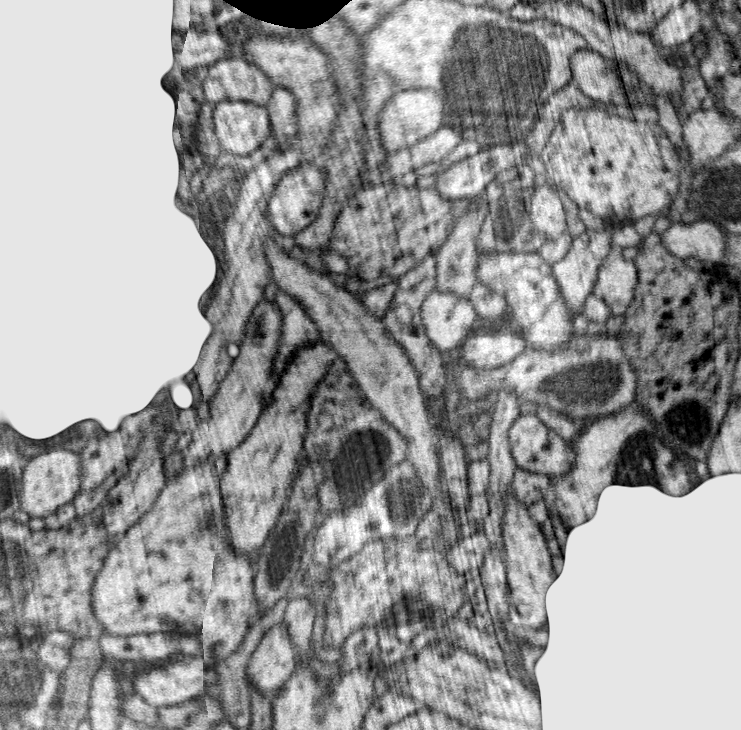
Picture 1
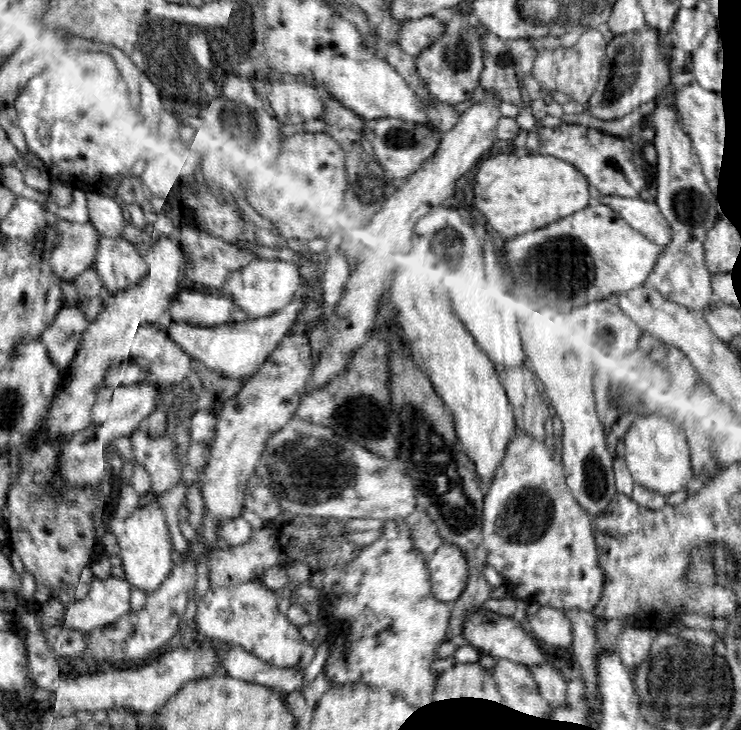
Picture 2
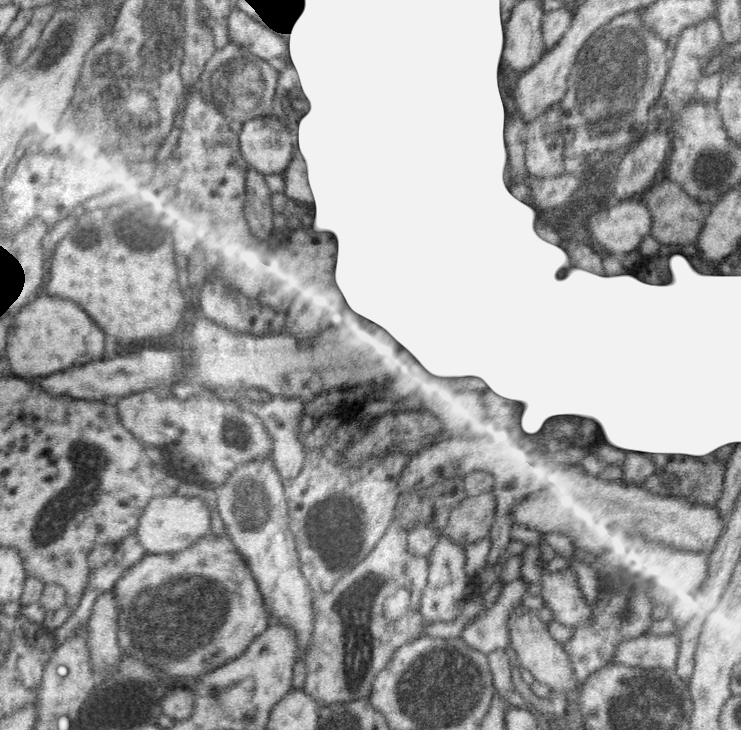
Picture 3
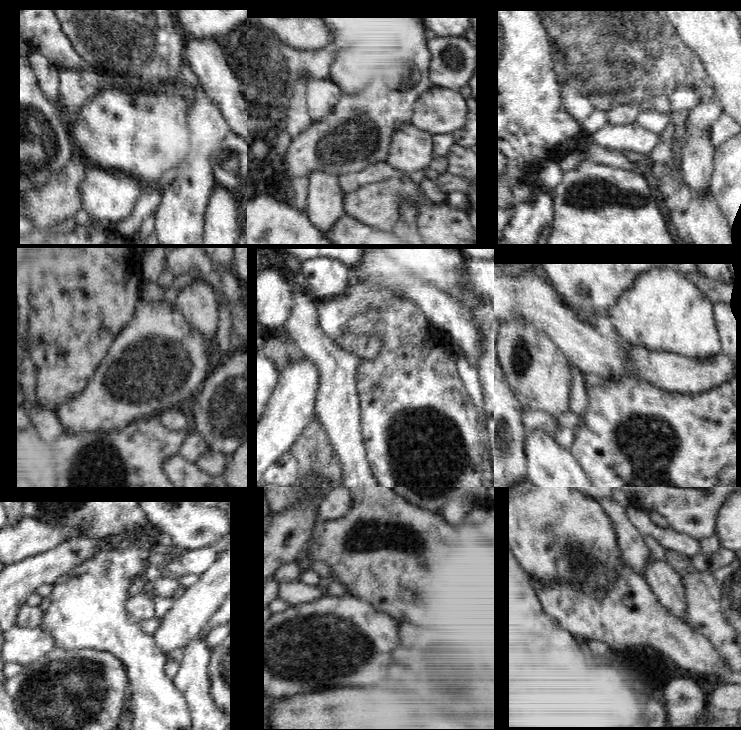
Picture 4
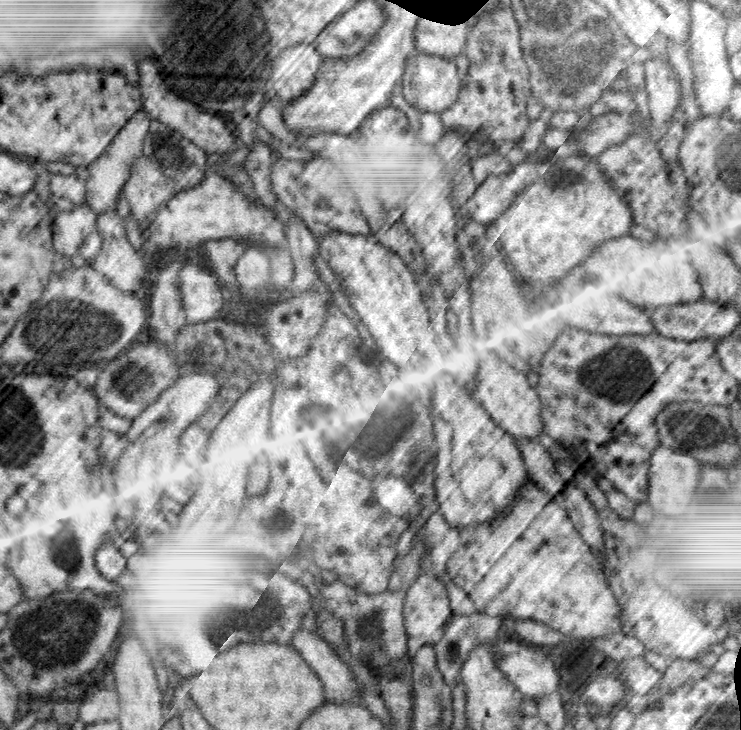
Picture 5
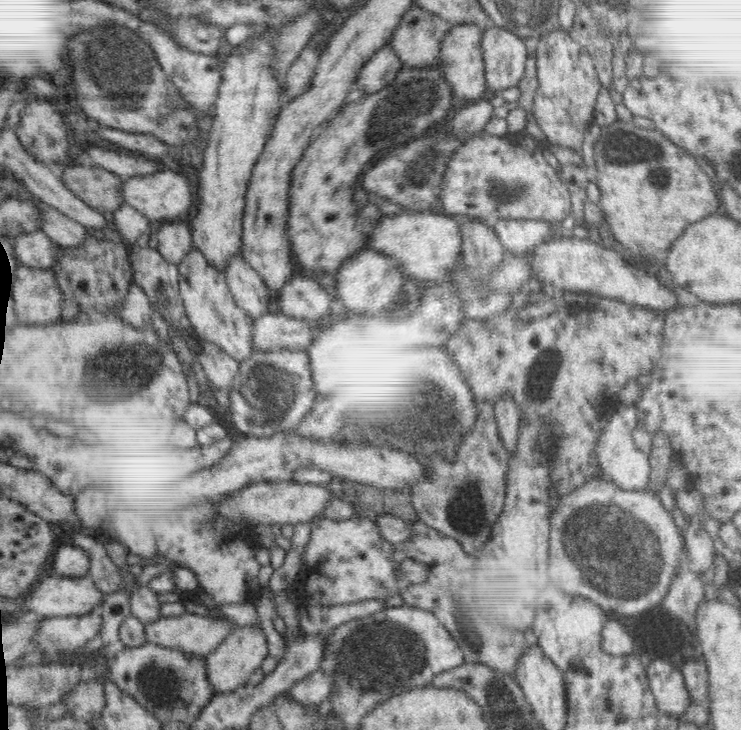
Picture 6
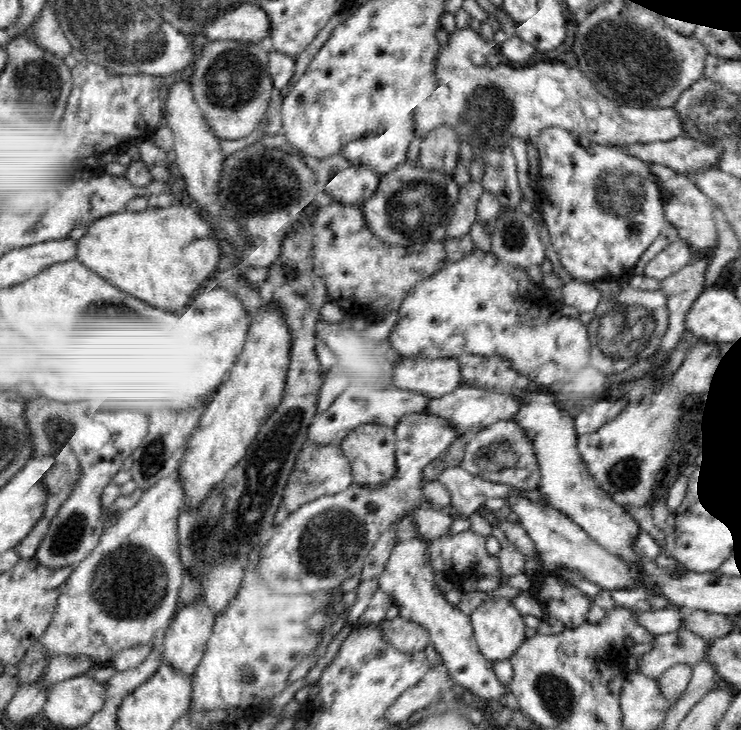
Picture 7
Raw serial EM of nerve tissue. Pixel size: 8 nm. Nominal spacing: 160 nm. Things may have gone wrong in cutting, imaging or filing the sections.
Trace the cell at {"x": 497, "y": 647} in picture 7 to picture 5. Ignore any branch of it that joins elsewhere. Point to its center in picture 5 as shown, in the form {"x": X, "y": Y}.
{"x": 155, "y": 441}

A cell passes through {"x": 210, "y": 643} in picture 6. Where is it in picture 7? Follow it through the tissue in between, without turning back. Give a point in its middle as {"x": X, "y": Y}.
{"x": 642, "y": 706}

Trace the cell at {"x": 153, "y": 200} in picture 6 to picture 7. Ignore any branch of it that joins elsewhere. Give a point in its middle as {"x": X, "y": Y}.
{"x": 715, "y": 314}

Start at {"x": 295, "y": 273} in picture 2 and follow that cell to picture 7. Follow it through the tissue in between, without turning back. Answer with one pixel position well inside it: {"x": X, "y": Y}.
{"x": 436, "y": 378}

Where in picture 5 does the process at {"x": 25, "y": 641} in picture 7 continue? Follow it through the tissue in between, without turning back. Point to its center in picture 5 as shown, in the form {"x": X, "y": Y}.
{"x": 679, "y": 595}

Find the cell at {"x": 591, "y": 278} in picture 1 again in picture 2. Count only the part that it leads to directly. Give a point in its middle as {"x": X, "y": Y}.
{"x": 106, "y": 214}

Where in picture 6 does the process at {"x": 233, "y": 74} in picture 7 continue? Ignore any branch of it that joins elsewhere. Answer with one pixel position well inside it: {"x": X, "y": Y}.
{"x": 505, "y": 59}

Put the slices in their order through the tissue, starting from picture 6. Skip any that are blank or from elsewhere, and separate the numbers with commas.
6, 3, 4, 5, 1, 2, 7

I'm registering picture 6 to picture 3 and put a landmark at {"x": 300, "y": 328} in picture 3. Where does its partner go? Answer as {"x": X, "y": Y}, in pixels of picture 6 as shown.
{"x": 493, "y": 244}

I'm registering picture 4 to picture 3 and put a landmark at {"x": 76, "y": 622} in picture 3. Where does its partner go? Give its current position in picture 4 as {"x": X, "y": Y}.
{"x": 671, "y": 572}

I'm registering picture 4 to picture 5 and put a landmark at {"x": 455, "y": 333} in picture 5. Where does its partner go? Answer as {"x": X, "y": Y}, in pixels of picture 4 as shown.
{"x": 501, "y": 358}

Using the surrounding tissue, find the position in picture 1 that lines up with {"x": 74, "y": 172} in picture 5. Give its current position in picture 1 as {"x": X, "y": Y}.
{"x": 609, "y": 218}

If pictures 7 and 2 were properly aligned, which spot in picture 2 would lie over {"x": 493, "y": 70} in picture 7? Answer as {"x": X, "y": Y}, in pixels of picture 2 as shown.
{"x": 169, "y": 21}

